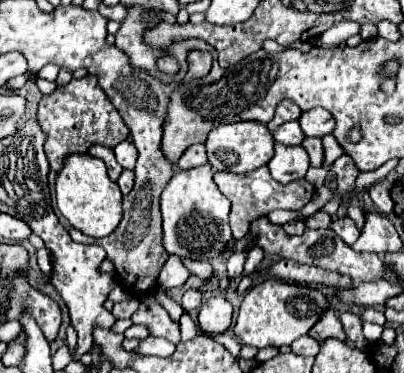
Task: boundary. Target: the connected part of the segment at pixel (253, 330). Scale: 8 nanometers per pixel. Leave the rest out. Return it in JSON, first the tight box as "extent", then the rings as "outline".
{"extent":[234,279,328,349],"outline":[[[270,279],[246,291],[240,311],[238,311],[234,335],[242,345],[252,345],[258,349],[264,349],[268,345],[272,347],[292,345],[294,339],[310,331],[318,315],[322,315],[322,311],[326,309],[328,309],[328,301],[322,291],[314,291],[302,285],[290,285],[284,281]]]}

